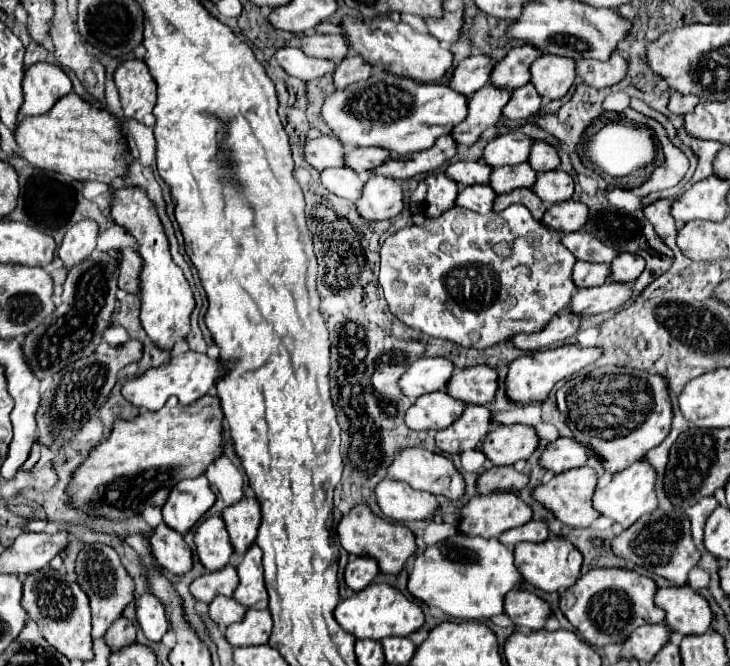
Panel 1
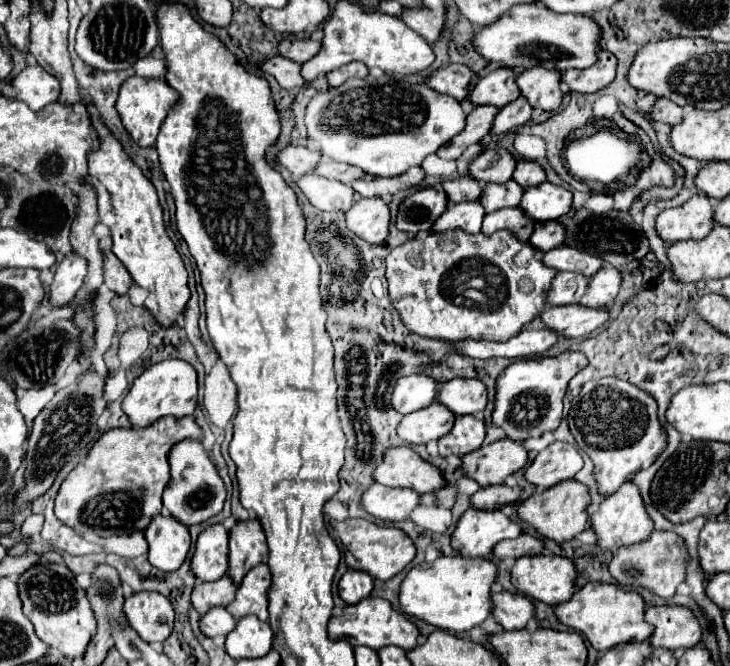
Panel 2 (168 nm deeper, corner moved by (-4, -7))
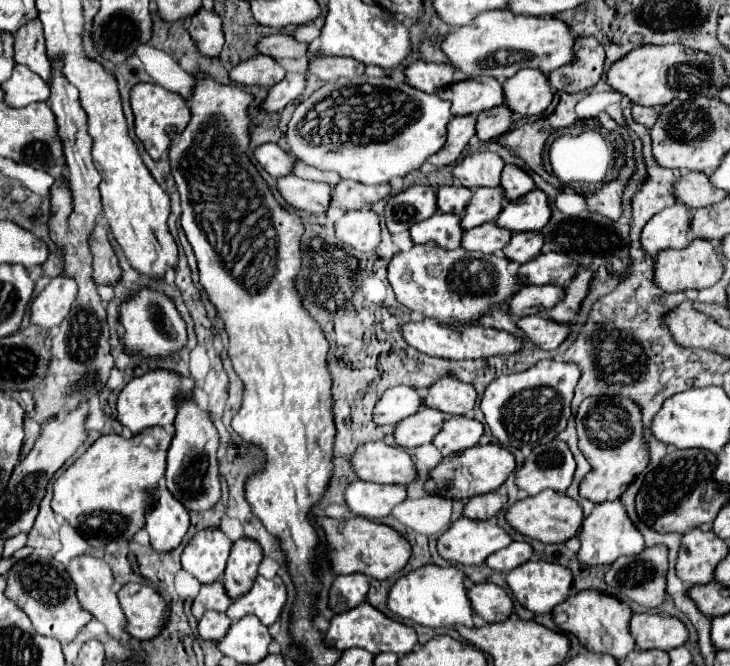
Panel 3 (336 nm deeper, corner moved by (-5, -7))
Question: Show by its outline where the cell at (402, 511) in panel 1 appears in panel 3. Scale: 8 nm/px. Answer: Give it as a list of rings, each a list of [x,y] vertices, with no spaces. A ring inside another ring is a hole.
[[[357,480],[347,486],[345,500],[353,514],[365,518],[385,518],[391,510],[407,498],[407,490],[403,486],[389,486],[389,484],[375,484]]]

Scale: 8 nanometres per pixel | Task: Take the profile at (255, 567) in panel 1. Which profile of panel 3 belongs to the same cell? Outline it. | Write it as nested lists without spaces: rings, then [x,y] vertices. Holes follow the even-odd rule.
[[[257,576],[253,588],[247,594],[233,600],[233,604],[227,608],[227,616],[233,622],[237,622],[247,614],[255,614],[265,626],[269,626],[281,614],[285,602],[287,602],[287,588],[279,576],[271,580]]]

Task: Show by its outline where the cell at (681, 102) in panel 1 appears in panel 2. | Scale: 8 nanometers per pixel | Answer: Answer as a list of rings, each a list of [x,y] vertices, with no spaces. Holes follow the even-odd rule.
[[[658,98],[652,106],[650,118],[656,122],[664,122],[664,124],[678,124],[678,120],[682,120],[682,108],[678,104],[674,104],[672,100],[666,98]]]

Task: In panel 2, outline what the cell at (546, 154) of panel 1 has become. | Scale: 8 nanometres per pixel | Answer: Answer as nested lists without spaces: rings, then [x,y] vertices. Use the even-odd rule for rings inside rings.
[[[520,160],[516,164],[512,180],[516,180],[522,188],[530,188],[530,186],[542,184],[546,180],[546,174],[544,174],[544,170],[542,170],[540,164],[530,162],[530,160]]]

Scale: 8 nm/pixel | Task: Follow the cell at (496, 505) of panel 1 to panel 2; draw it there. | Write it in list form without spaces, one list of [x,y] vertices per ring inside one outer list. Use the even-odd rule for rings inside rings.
[[[470,508],[462,514],[452,532],[452,548],[466,558],[486,558],[500,540],[516,536],[520,536],[518,524],[500,510],[478,512]]]

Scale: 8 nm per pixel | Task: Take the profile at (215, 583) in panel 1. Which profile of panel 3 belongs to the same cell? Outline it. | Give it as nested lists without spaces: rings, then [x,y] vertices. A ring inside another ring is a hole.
[[[213,582],[213,584],[203,584],[201,592],[197,594],[195,602],[193,602],[193,616],[199,620],[203,616],[203,612],[207,610],[219,610],[225,612],[229,608],[233,600],[227,596],[223,582]]]

